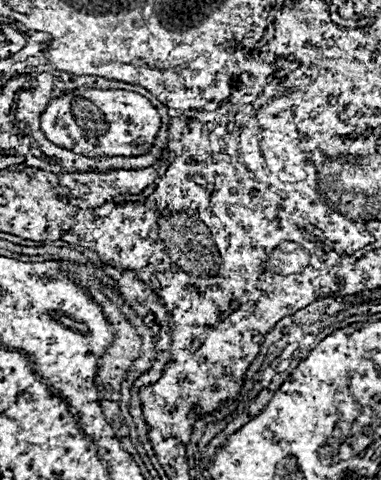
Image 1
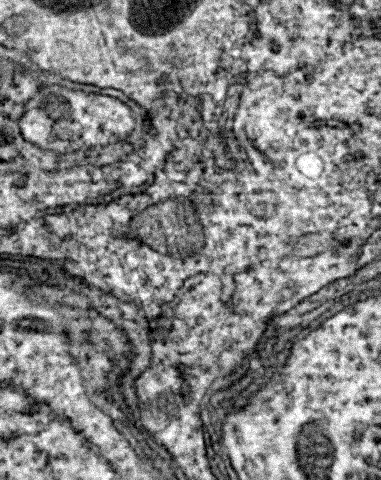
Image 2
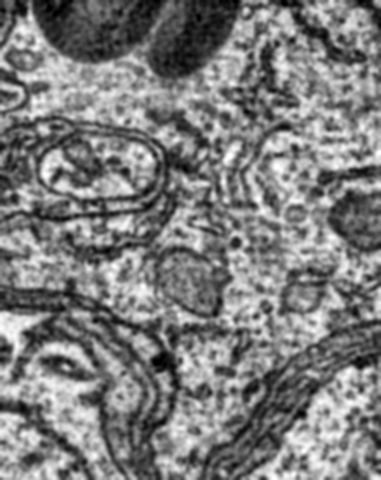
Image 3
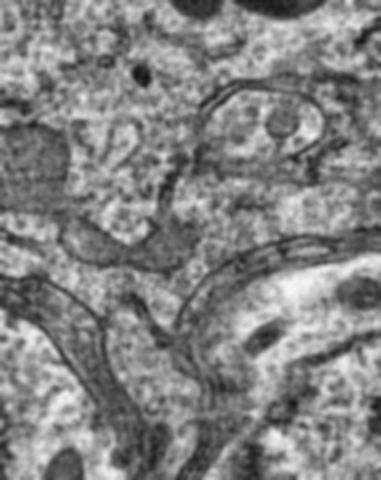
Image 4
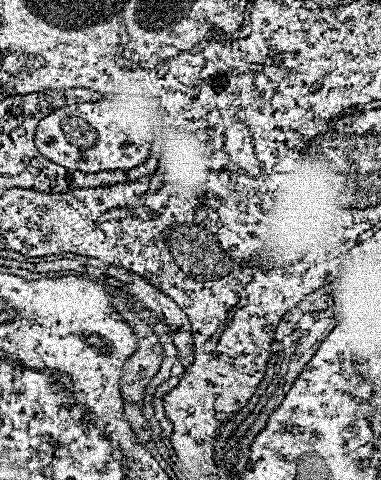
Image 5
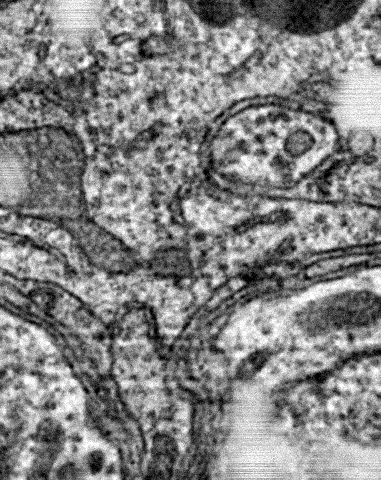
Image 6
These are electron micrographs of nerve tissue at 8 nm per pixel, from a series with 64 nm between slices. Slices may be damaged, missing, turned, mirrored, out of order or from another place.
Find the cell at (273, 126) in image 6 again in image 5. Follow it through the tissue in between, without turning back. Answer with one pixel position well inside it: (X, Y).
(124, 137)

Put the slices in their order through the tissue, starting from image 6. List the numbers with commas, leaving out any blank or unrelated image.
6, 4, 5, 1, 3, 2

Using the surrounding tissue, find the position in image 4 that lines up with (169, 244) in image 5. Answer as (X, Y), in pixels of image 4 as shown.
(199, 233)

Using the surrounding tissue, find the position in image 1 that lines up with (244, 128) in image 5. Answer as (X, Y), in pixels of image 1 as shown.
(255, 134)

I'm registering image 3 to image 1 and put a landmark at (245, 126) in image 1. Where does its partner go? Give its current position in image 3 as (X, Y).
(247, 167)

